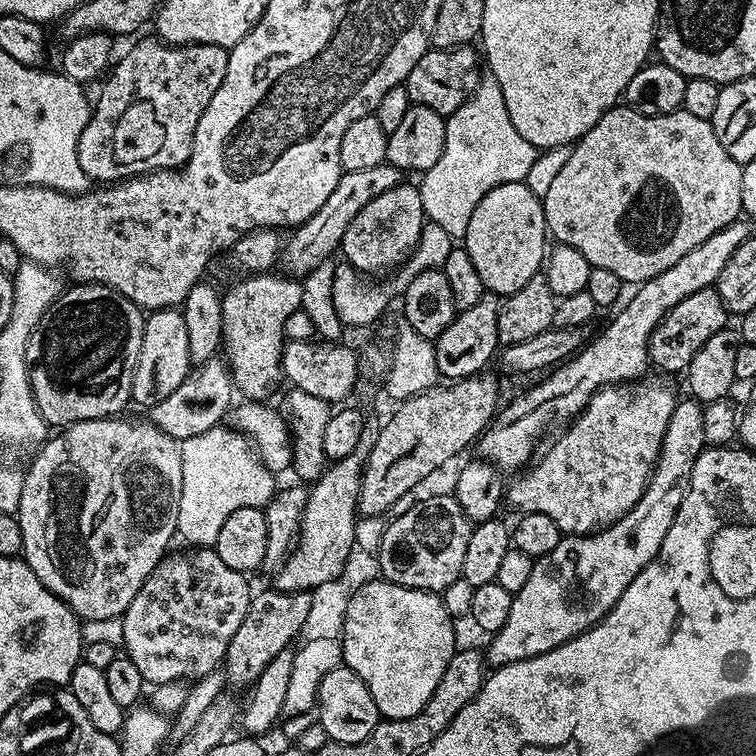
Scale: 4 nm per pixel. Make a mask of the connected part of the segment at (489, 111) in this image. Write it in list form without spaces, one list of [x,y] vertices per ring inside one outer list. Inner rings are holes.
[[[490,74],[481,75],[480,84],[468,95],[466,102],[458,106],[458,110],[446,117],[444,125],[446,146],[442,158],[419,177],[418,187],[427,223],[437,224],[448,236],[462,238],[466,226],[470,226],[474,206],[478,206],[490,190],[503,184],[527,181],[538,149],[514,130],[514,122],[510,122],[510,113],[502,98],[502,86],[498,86]]]

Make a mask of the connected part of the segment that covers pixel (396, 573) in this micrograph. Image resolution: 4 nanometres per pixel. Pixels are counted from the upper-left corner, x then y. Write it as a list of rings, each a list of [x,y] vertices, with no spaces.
[[[455,495],[417,499],[412,509],[387,521],[378,553],[379,575],[398,586],[437,594],[443,592],[450,582],[461,579],[462,562],[473,527],[462,506],[458,506]]]

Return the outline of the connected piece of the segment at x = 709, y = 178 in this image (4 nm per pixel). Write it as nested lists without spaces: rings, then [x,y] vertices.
[[[617,106],[602,114],[602,118],[598,118],[598,122],[594,122],[594,126],[590,126],[590,130],[586,130],[586,134],[572,145],[570,159],[562,165],[561,172],[542,198],[544,226],[551,239],[553,236],[557,245],[565,244],[578,250],[578,254],[582,254],[582,258],[586,258],[586,262],[593,268],[611,270],[618,274],[618,278],[628,286],[642,285],[650,278],[662,274],[662,270],[670,270],[670,266],[674,266],[678,258],[690,254],[690,250],[694,250],[694,246],[702,246],[702,242],[706,242],[710,234],[718,234],[718,230],[730,226],[730,222],[739,220],[742,216],[742,165],[734,162],[730,154],[726,154],[722,142],[718,142],[718,134],[714,134],[711,120],[694,118],[694,114],[683,110],[651,114],[652,116],[640,111],[644,110],[636,106]]]

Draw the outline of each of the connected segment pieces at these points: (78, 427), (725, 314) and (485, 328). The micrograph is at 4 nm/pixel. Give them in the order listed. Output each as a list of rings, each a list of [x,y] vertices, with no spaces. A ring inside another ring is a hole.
[[[120,419],[83,420],[77,424],[67,425],[63,430],[57,431],[60,433],[56,437],[53,435],[39,445],[40,453],[33,458],[32,465],[24,472],[24,485],[18,513],[24,543],[22,558],[30,566],[30,570],[38,574],[42,586],[49,588],[71,612],[76,613],[81,621],[123,617],[130,602],[134,602],[134,594],[142,590],[142,582],[150,578],[150,574],[160,564],[161,558],[169,551],[168,543],[176,536],[178,502],[182,490],[182,458],[179,443],[174,438],[170,438],[170,434],[162,434],[162,430],[158,430],[158,426],[154,426],[147,419]]]
[[[715,287],[703,288],[698,290],[698,294],[690,294],[690,298],[682,298],[682,302],[678,302],[678,306],[670,309],[662,318],[662,322],[658,322],[648,343],[649,361],[655,367],[657,364],[661,368],[659,369],[661,373],[683,373],[690,358],[694,358],[694,354],[698,354],[698,350],[706,346],[706,341],[714,338],[714,334],[718,334],[718,330],[726,327],[728,319],[730,319],[728,308],[723,304]]]
[[[485,291],[478,306],[470,306],[470,310],[457,312],[456,317],[442,330],[442,334],[434,341],[434,357],[439,375],[445,381],[464,380],[485,371],[488,363],[493,363],[498,349],[501,347],[498,338],[498,314],[500,313],[501,297],[494,292]]]

